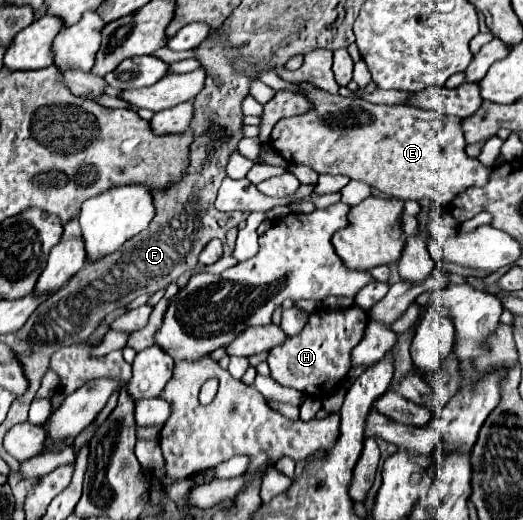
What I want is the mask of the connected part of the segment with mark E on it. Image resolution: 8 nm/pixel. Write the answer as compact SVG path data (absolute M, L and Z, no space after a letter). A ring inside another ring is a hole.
M300 82L294 86L306 96L312 108L304 114L276 122L270 134L272 148L290 164L310 166L318 174L346 174L352 180L362 180L372 188L402 200L430 198L438 204L450 204L454 196L458 196L462 190L470 186L488 184L492 168L484 166L478 158L470 158L466 154L460 118L442 116L436 114L434 110L420 110L412 104L386 106L386 104L372 104L362 98L352 100L340 94L328 94L316 90L312 82Z

